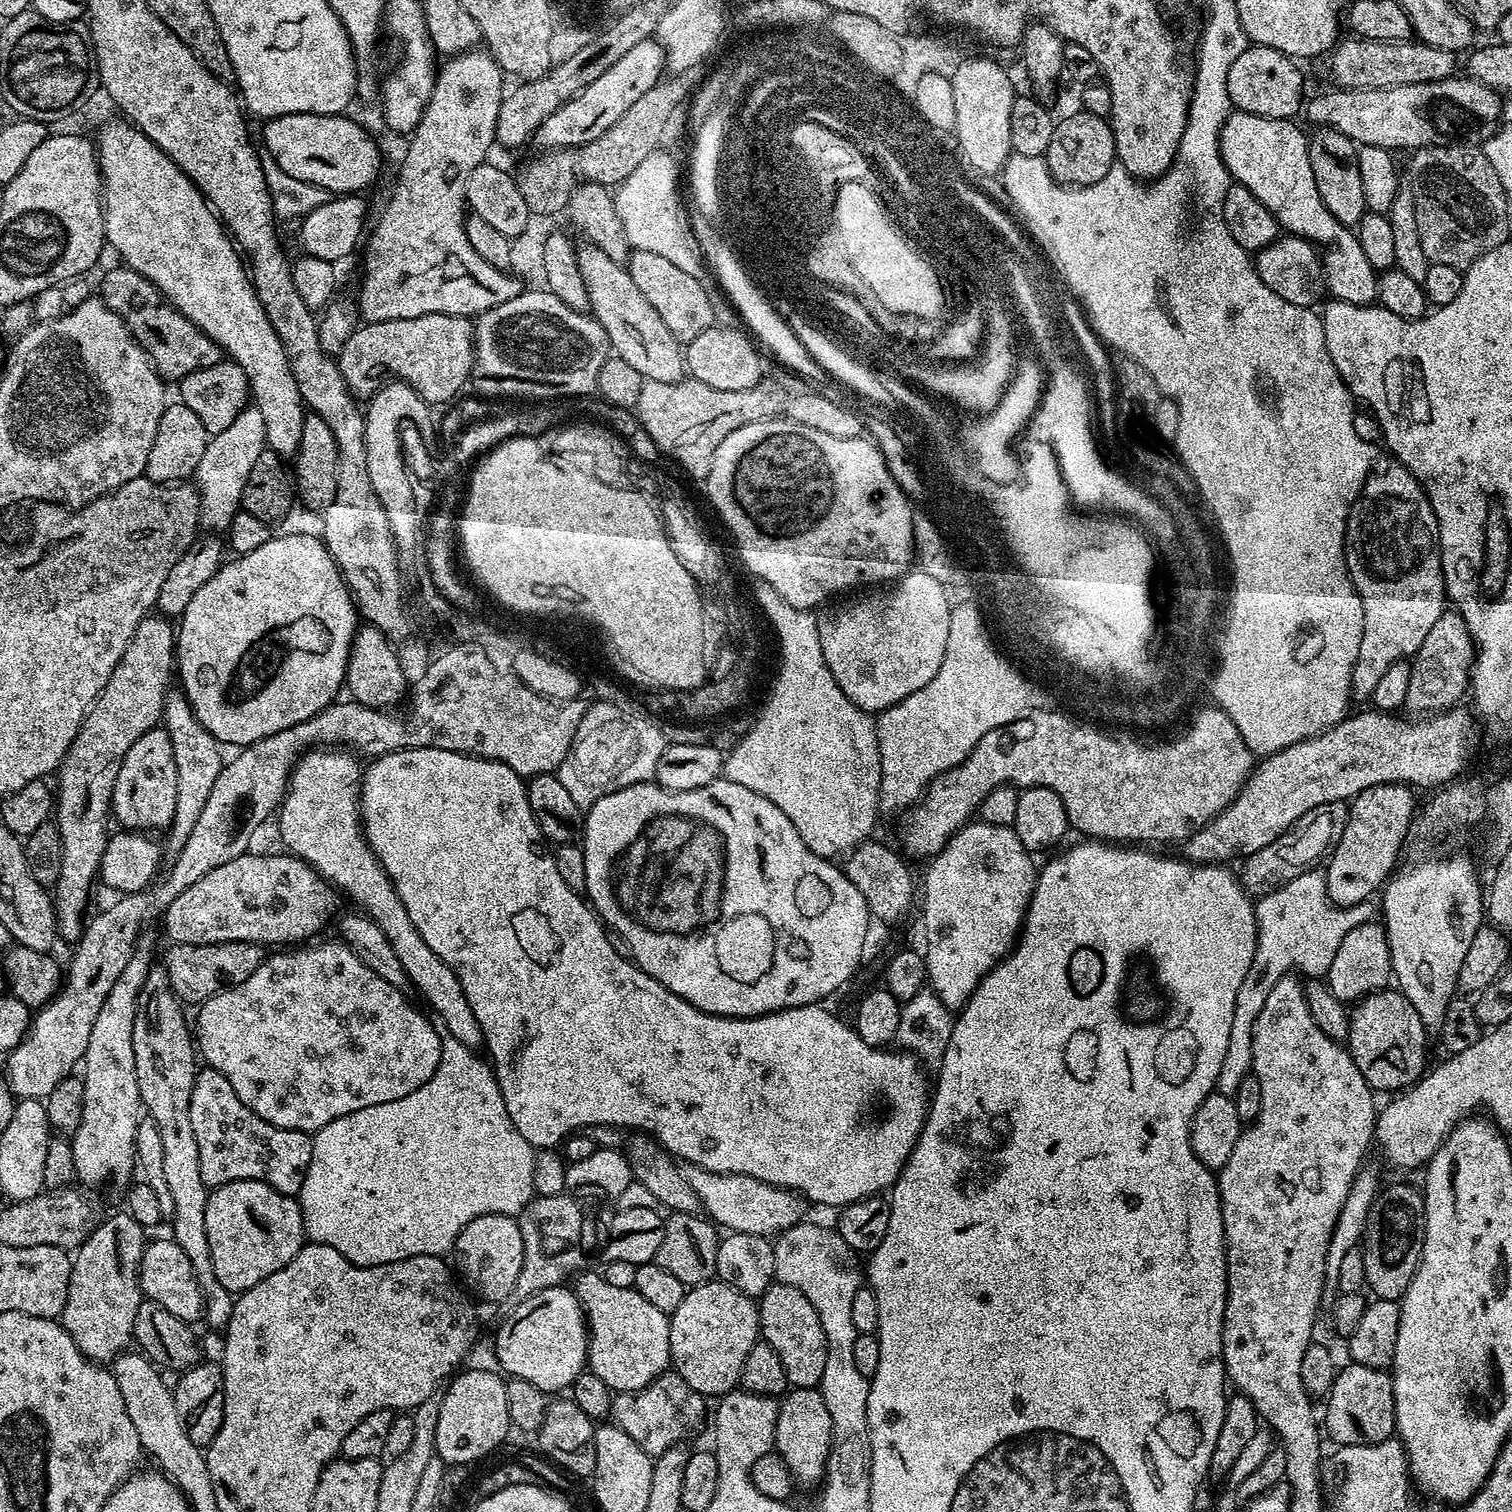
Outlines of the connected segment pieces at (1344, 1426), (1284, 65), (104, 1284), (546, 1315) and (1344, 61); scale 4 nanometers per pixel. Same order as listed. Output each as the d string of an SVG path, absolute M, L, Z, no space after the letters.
M1351 1362L1345 1363L1345 1368L1341 1367L1337 1371L1336 1377L1330 1381L1327 1389L1328 1405L1322 1408L1322 1428L1333 1440L1333 1445L1343 1446L1346 1444L1377 1444L1383 1440L1393 1439L1396 1430L1396 1415L1394 1414L1394 1386L1392 1377L1385 1369L1371 1368Z
M1248 47L1234 61L1234 66L1230 66L1230 74L1226 78L1226 90L1230 90L1233 109L1258 114L1262 118L1292 120L1306 100L1304 76L1299 67L1301 65L1293 57L1273 48Z
M119 1210L109 1220L95 1225L83 1244L75 1249L70 1270L70 1290L66 1294L66 1306L58 1317L64 1325L66 1334L74 1338L78 1350L87 1360L107 1365L122 1355L134 1340L134 1318L138 1318L138 1306L142 1303L140 1281L140 1263L146 1247L146 1230L126 1210Z
M561 1286L538 1290L519 1303L496 1332L499 1367L509 1377L531 1382L546 1394L571 1389L588 1362L588 1325L580 1299L571 1287Z
M1341 39L1333 47L1328 60L1328 72L1333 85L1342 88L1389 88L1414 86L1414 82L1438 82L1457 75L1457 53L1438 50L1438 46L1410 40L1352 40Z

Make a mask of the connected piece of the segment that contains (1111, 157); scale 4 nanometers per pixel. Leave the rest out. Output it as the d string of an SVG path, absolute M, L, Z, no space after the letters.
M1083 110L1075 111L1065 120L1055 121L1056 129L1043 158L1048 164L1048 172L1057 184L1085 188L1087 184L1106 178L1106 174L1117 163L1116 147L1112 125L1105 117Z

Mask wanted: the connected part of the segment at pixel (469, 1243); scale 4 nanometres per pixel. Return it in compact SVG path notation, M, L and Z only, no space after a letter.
M482 1215L474 1219L459 1232L452 1258L459 1277L474 1296L476 1294L488 1302L500 1302L511 1297L515 1293L524 1258L519 1221L508 1215Z

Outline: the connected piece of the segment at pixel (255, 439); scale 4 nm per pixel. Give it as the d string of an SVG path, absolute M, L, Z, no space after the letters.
M246 406L226 430L209 439L194 477L194 487L200 494L200 528L205 533L227 533L234 514L241 511L246 478L250 478L258 454L266 450L265 438L266 422L262 422L262 414L254 406Z

